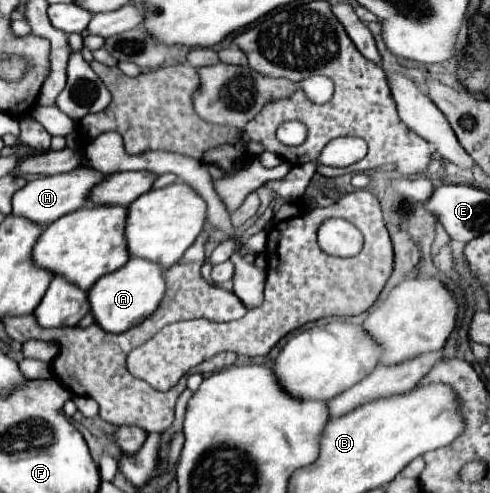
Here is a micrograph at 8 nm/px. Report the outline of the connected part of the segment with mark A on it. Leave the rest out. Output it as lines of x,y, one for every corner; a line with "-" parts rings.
130,258
126,266
120,270
102,276
90,290
90,308
96,318
96,324
102,326
106,332
126,332
132,326
140,324
144,318
148,318
162,302
164,298
164,268
158,266
156,262
142,260
142,258

